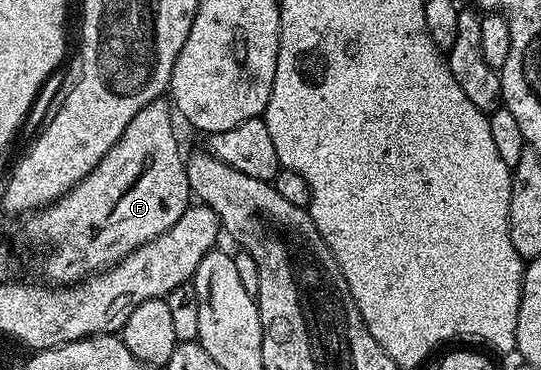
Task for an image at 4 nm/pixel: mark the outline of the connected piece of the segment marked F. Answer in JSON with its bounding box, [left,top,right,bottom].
[22,98,192,286]

